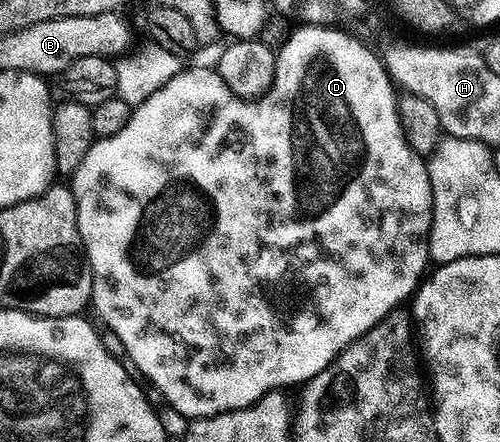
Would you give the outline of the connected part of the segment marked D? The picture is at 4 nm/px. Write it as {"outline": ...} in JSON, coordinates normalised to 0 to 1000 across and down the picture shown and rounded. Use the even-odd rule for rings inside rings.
{"outline":[[[604,59],[604,61],[598,61],[598,63],[602,63],[602,66],[600,66],[600,68],[598,68],[598,72],[594,72],[594,68],[588,68],[588,70],[582,70],[582,72],[580,72],[580,77],[578,77],[578,81],[576,81],[576,86],[574,86],[574,90],[572,90],[572,93],[568,93],[568,95],[566,95],[566,100],[564,100],[564,104],[562,104],[562,106],[560,106],[560,109],[556,109],[556,111],[554,111],[554,118],[552,118],[552,158],[550,158],[550,161],[548,161],[548,183],[546,183],[546,186],[544,186],[544,195],[542,195],[542,197],[540,197],[540,199],[538,199],[538,201],[536,201],[536,206],[534,206],[534,208],[530,208],[530,213],[528,213],[528,215],[526,215],[526,217],[516,217],[516,219],[514,219],[514,222],[510,222],[510,224],[508,224],[508,226],[480,226],[480,224],[474,224],[474,222],[450,222],[450,224],[452,224],[452,226],[436,226],[436,199],[438,199],[438,208],[440,208],[440,190],[438,190],[438,183],[436,183],[436,181],[434,181],[434,179],[428,179],[428,176],[422,176],[422,181],[412,181],[412,163],[410,163],[410,158],[408,158],[408,156],[404,156],[404,154],[380,154],[380,149],[372,149],[372,152],[366,152],[366,156],[364,156],[364,163],[362,163],[362,165],[360,165],[360,167],[352,167],[352,176],[344,176],[344,179],[342,179],[342,181],[340,181],[340,183],[338,183],[338,186],[336,186],[336,188],[334,188],[334,190],[330,190],[330,192],[328,192],[328,195],[320,195],[320,204],[312,204],[312,213],[304,213],[304,222],[296,222],[296,224],[294,224],[294,226],[292,226],[292,229],[288,229],[288,231],[286,231],[286,235],[280,235],[280,238],[274,238],[274,242],[270,242],[270,244],[268,244],[268,247],[266,247],[266,251],[262,251],[262,256],[260,256],[260,265],[258,265],[258,267],[256,267],[256,285],[248,285],[248,294],[240,294],[240,303],[232,303],[232,305],[230,305],[230,308],[206,308],[206,310],[202,310],[202,312],[196,312],[196,314],[190,314],[190,321],[188,321],[188,326],[186,326],[186,330],[184,330],[184,333],[182,333],[182,335],[180,335],[180,337],[178,337],[178,339],[176,339],[176,348],[168,348],[168,357],[166,357],[166,360],[164,360],[164,364],[162,364],[162,367],[160,367],[160,376],[158,376],[158,378],[156,378],[156,380],[154,380],[154,382],[152,382],[152,385],[150,385],[150,389],[148,389],[148,391],[144,391],[144,405],[142,405],[142,407],[148,407],[148,410],[144,410],[144,412],[140,412],[140,410],[138,410],[138,416],[136,416],[136,423],[138,423],[138,428],[140,428],[140,432],[142,432],[142,434],[146,434],[146,437],[148,437],[148,455],[150,455],[150,457],[152,457],[152,502],[154,502],[154,505],[156,505],[156,518],[158,518],[158,520],[160,520],[160,538],[162,538],[162,541],[164,541],[164,554],[166,554],[166,557],[168,557],[168,566],[170,566],[170,568],[172,568],[172,590],[176,590],[176,595],[178,595],[178,597],[180,597],[180,606],[182,606],[182,609],[184,609],[184,613],[186,613],[186,615],[188,615],[188,627],[186,627],[186,629],[184,629],[184,665],[182,665],[182,667],[180,667],[180,674],[182,674],[182,681],[184,681],[184,697],[190,697],[190,701],[192,701],[192,704],[196,704],[196,715],[198,715],[198,719],[200,719],[200,722],[204,722],[204,724],[206,724],[206,729],[208,729],[208,731],[212,731],[212,733],[214,733],[214,738],[216,738],[216,740],[220,740],[220,742],[222,742],[222,747],[224,747],[224,749],[228,749],[228,760],[230,760],[230,765],[232,765],[232,767],[236,767],[236,769],[238,769],[238,774],[240,774],[240,776],[244,776],[244,787],[246,787],[246,792],[248,792],[248,794],[252,794],[252,805],[254,805],[254,808],[252,808],[252,805],[250,805],[250,812],[252,812],[252,814],[254,814],[254,817],[258,817],[258,821],[260,821],[260,824],[262,824],[262,826],[266,826],[266,830],[268,830],[268,833],[270,833],[270,835],[274,835],[274,833],[272,833],[272,830],[276,830],[276,833],[278,833],[278,837],[280,837],[280,839],[284,839],[284,842],[286,842],[286,846],[288,846],[288,848],[292,848],[292,851],[294,851],[294,855],[296,855],[296,857],[300,857],[300,860],[302,860],[302,864],[304,864],[304,867],[308,867],[308,869],[310,869],[310,873],[312,873],[312,876],[316,876],[316,887],[318,887],[318,891],[320,891],[320,894],[324,894],[324,896],[326,896],[326,900],[328,900],[328,903],[332,903],[332,905],[334,905],[334,910],[336,910],[336,912],[340,912],[340,914],[342,914],[342,919],[344,919],[344,921],[348,921],[348,923],[350,923],[350,928],[352,928],[352,930],[356,930],[356,932],[358,932],[358,937],[360,937],[360,939],[364,939],[364,941],[372,941],[372,943],[370,943],[370,946],[394,946],[394,943],[398,943],[398,941],[430,941],[430,939],[432,939],[432,937],[440,937],[440,934],[442,934],[442,932],[454,932],[454,930],[456,930],[456,928],[480,928],[480,925],[482,925],[482,923],[486,923],[486,921],[488,921],[488,919],[504,919],[504,916],[506,916],[506,914],[508,914],[508,912],[512,912],[512,910],[514,910],[514,907],[516,907],[516,905],[518,905],[518,900],[520,900],[520,898],[524,898],[524,896],[526,896],[526,894],[528,894],[528,891],[536,891],[536,889],[538,889],[538,887],[544,887],[544,885],[550,885],[550,882],[580,882],[580,876],[584,876],[584,873],[586,873],[586,869],[590,869],[590,873],[602,873],[602,871],[606,871],[606,869],[610,869],[610,867],[612,867],[612,862],[614,862],[614,860],[620,860],[620,857],[624,857],[624,853],[628,853],[628,851],[630,851],[630,848],[632,848],[632,846],[640,846],[640,837],[648,837],[648,835],[650,835],[650,833],[654,833],[654,828],[656,828],[656,826],[658,826],[658,824],[662,824],[662,821],[664,821],[664,817],[668,817],[668,814],[670,814],[670,810],[672,810],[672,808],[674,808],[674,805],[676,805],[676,803],[678,803],[678,801],[680,801],[680,799],[684,799],[684,796],[686,796],[686,794],[688,794],[688,790],[690,790],[690,787],[692,787],[692,785],[696,785],[696,781],[698,781],[698,778],[700,778],[700,776],[704,776],[704,771],[706,771],[706,769],[710,769],[710,767],[712,767],[712,765],[720,765],[720,762],[722,762],[722,760],[724,760],[724,758],[726,758],[726,756],[730,756],[730,753],[732,753],[732,751],[734,751],[734,749],[736,749],[736,747],[744,747],[744,738],[752,738],[752,735],[754,735],[754,733],[758,733],[758,731],[760,731],[760,726],[762,726],[762,724],[764,724],[764,722],[768,722],[768,717],[772,717],[772,713],[776,713],[776,708],[778,708],[778,706],[784,706],[784,704],[790,704],[790,699],[794,699],[794,697],[796,697],[796,695],[798,695],[798,692],[804,692],[804,690],[810,690],[810,688],[804,688],[804,686],[808,686],[808,683],[810,683],[810,679],[812,679],[812,686],[814,686],[814,681],[818,681],[818,679],[820,679],[820,676],[822,676],[822,672],[826,672],[826,667],[828,667],[828,663],[830,663],[830,661],[834,661],[834,658],[836,658],[836,647],[838,647],[838,643],[842,643],[842,640],[844,640],[844,636],[846,636],[846,631],[848,631],[848,627],[850,627],[850,624],[852,624],[852,622],[854,622],[854,615],[856,615],[856,604],[854,604],[854,606],[852,606],[852,597],[854,597],[854,600],[858,600],[858,597],[860,597],[860,595],[862,595],[862,586],[860,586],[860,538],[858,538],[858,529],[860,529],[860,514],[862,514],[862,511],[864,511],[864,493],[866,493],[866,491],[868,491],[868,459],[866,459],[866,457],[864,457],[864,412],[862,412],[862,410],[860,410],[860,382],[858,382],[858,378],[856,378],[856,371],[854,371],[854,364],[852,364],[852,362],[850,362],[850,360],[846,360],[846,355],[842,355],[842,353],[838,353],[838,351],[836,351],[836,346],[834,346],[834,344],[830,344],[830,339],[828,339],[828,333],[826,333],[826,330],[822,330],[822,326],[820,326],[820,324],[818,324],[818,321],[816,321],[816,319],[812,319],[812,305],[810,305],[810,303],[808,303],[808,301],[804,301],[804,278],[802,278],[802,276],[800,276],[800,267],[798,267],[798,265],[796,265],[796,217],[794,217],[794,215],[792,215],[792,199],[790,199],[790,192],[788,192],[788,190],[786,190],[786,188],[784,188],[784,179],[782,179],[782,174],[780,174],[780,170],[778,170],[778,165],[776,165],[776,163],[774,163],[774,158],[772,158],[772,147],[770,147],[770,143],[768,143],[768,136],[766,136],[766,129],[764,129],[764,127],[760,127],[760,129],[756,129],[756,127],[754,127],[754,122],[752,122],[752,120],[748,120],[748,118],[746,118],[746,113],[744,113],[744,111],[740,111],[740,109],[738,109],[738,104],[736,104],[736,102],[732,102],[732,100],[736,100],[736,97],[732,97],[732,95],[726,95],[726,93],[724,93],[724,90],[722,90],[722,88],[716,88],[716,86],[714,86],[714,84],[712,84],[712,81],[708,81],[708,79],[702,79],[702,77],[700,77],[700,72],[698,72],[698,70],[692,70],[692,68],[686,68],[686,72],[674,72],[674,68],[672,68],[672,66],[674,66],[674,61],[668,61],[668,59],[654,59],[654,61],[630,61],[630,59]]]}

